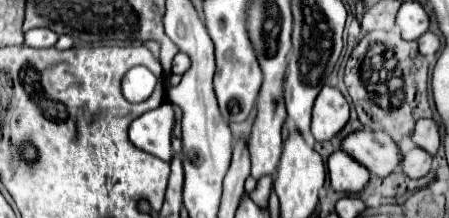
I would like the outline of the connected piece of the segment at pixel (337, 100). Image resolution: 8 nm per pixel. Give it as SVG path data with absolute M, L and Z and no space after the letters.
M323 86L313 106L311 120L313 138L317 142L327 142L335 134L339 134L347 122L349 122L349 104L345 96L333 86Z

